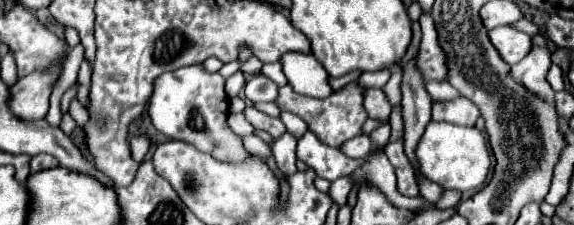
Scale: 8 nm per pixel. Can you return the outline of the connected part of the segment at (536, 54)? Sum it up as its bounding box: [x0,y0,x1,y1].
[512,47,554,101]

